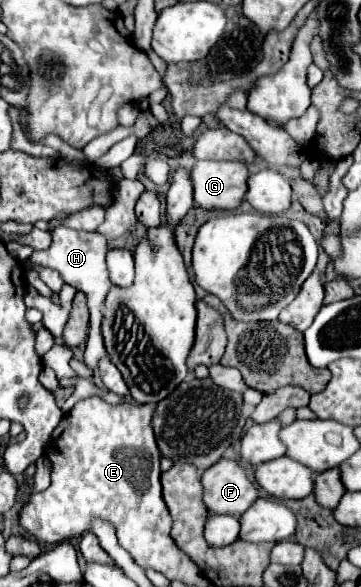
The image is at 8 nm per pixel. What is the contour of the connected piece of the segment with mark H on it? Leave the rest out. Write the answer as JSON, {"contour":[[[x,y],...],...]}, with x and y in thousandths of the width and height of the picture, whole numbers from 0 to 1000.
{"contour":[[[155,385],[144,395],[144,419],[116,429],[94,429],[78,446],[161,460],[166,470],[177,474],[183,484],[205,487],[211,494],[233,497],[244,504],[244,525],[249,525],[249,569],[238,579],[238,596],[233,596],[233,617],[244,627],[271,630],[277,613],[294,606],[288,593],[288,576],[283,576],[283,542],[288,542],[288,511],[299,497],[310,494],[310,480],[299,470],[299,453],[294,453],[294,412],[271,395],[227,395],[227,392],[199,392],[183,385]]]}

